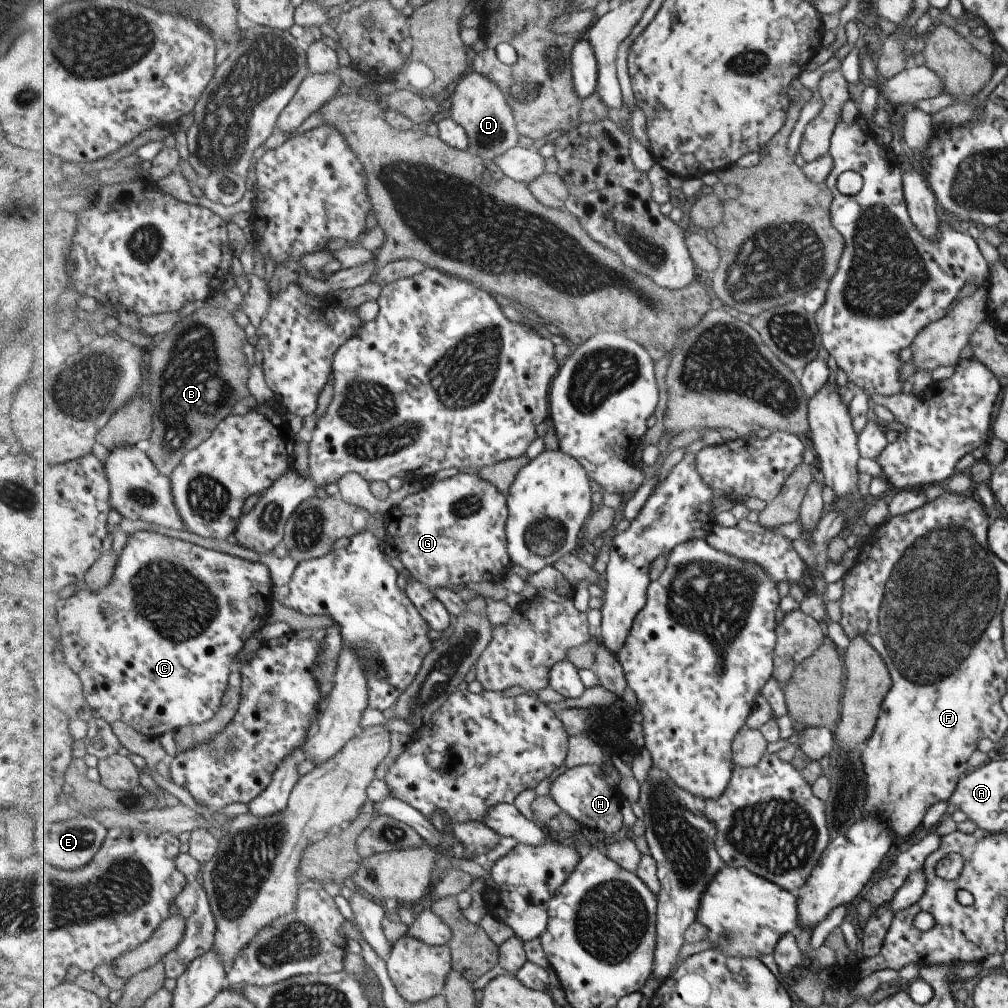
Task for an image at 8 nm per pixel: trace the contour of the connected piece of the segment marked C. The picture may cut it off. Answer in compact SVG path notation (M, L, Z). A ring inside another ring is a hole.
M135 531L128 536L126 545L118 558L118 565L115 568L112 581L99 592L93 592L86 587L79 587L68 593L56 595L60 603L57 618L61 626L61 642L63 642L63 652L65 652L65 662L67 666L77 673L83 682L85 698L97 716L104 718L107 723L125 722L144 736L149 738L161 738L163 734L171 732L175 735L184 731L187 726L203 724L209 722L224 703L224 696L230 687L229 674L231 665L239 650L245 646L245 642L253 637L264 624L269 621L269 608L273 602L275 587L271 570L258 562L251 562L237 556L231 556L217 550L207 550L203 546L191 544L180 539L171 538L158 534L157 532Z

